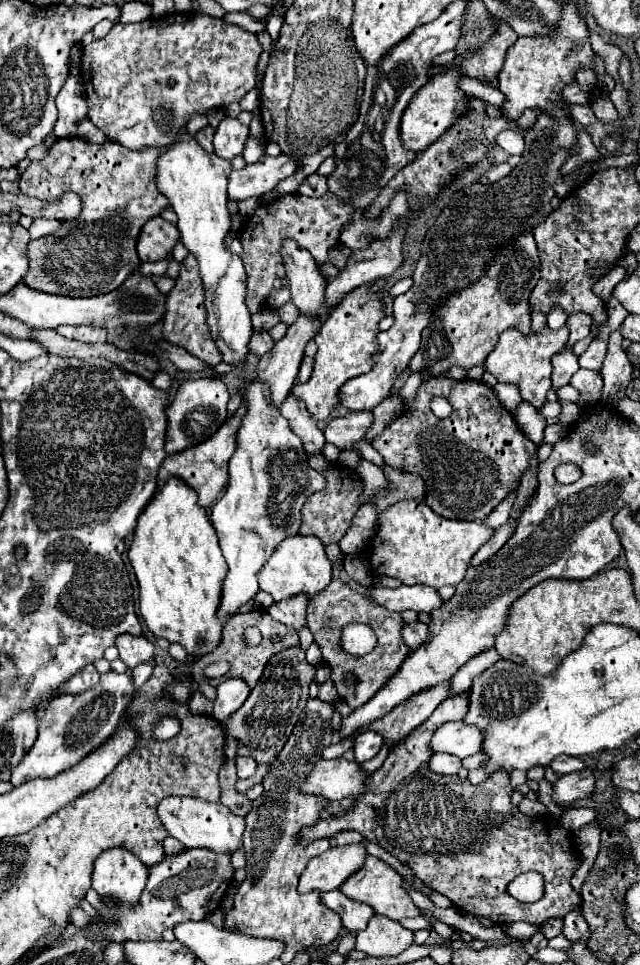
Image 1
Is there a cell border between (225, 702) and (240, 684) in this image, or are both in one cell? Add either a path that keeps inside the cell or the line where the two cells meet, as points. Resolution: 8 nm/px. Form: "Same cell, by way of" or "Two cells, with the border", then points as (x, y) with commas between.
Same cell, by way of (231, 693)

